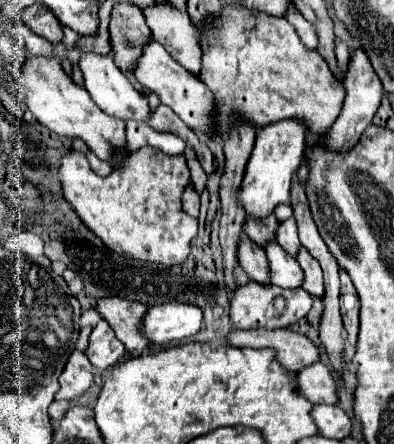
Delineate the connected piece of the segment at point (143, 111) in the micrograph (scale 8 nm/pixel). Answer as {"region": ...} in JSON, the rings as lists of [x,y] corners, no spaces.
{"region":[[[83,50],[83,52],[81,52],[81,60],[79,60],[79,68],[81,68],[81,72],[83,72],[87,92],[91,94],[91,98],[97,102],[97,106],[99,106],[103,112],[107,112],[107,114],[111,114],[111,116],[117,116],[117,118],[121,118],[121,120],[147,122],[147,118],[151,116],[147,98],[145,98],[143,94],[139,94],[139,92],[131,86],[131,82],[129,82],[127,76],[119,70],[119,66],[113,62],[111,56]]]}

